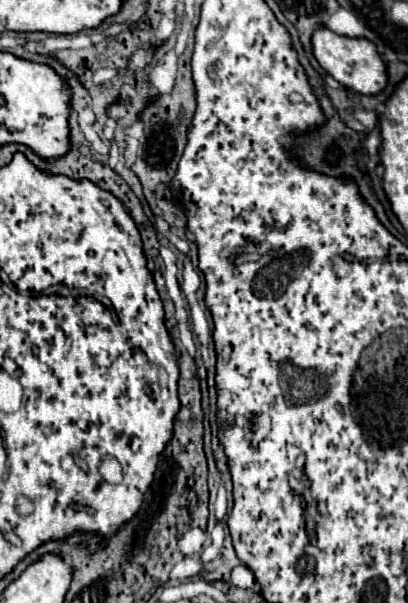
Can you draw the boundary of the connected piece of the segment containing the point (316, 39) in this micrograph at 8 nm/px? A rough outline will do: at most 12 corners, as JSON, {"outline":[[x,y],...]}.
{"outline":[[313,32],[313,54],[359,94],[387,88],[387,64],[365,38]]}

